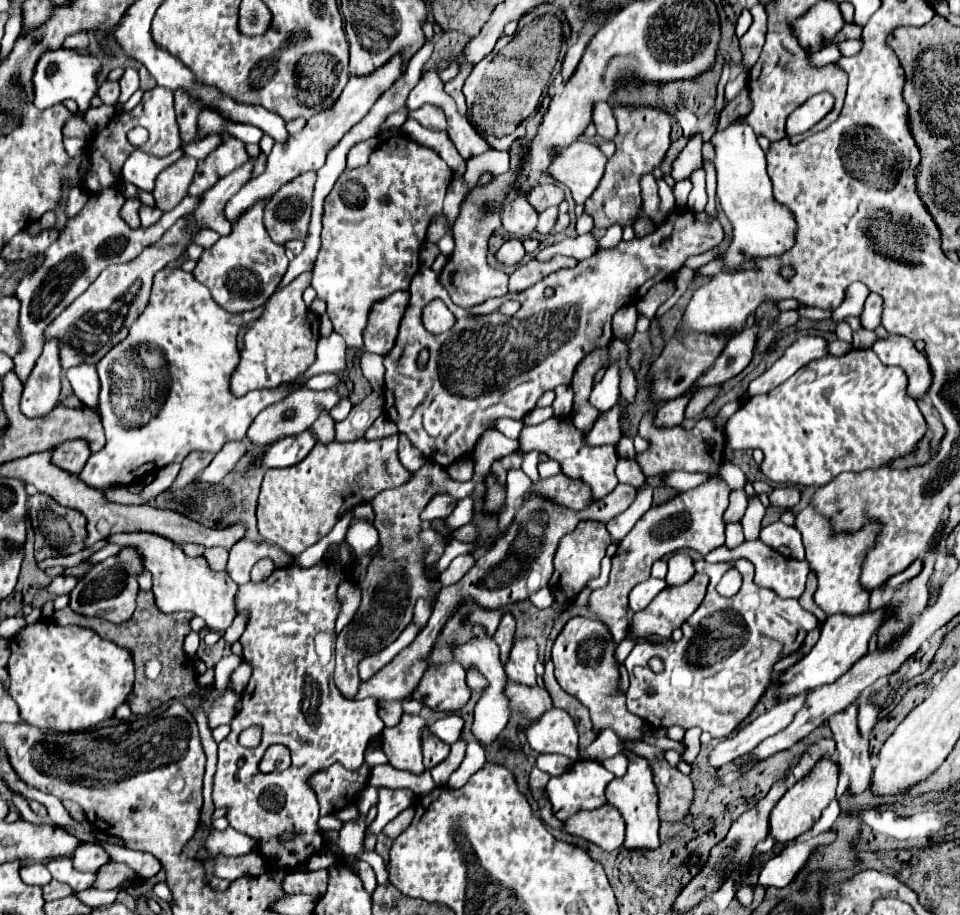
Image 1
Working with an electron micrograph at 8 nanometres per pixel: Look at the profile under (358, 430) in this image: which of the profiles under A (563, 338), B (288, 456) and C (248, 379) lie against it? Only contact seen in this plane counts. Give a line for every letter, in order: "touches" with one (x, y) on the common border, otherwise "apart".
A: touches (384, 401)
B: apart
C: apart

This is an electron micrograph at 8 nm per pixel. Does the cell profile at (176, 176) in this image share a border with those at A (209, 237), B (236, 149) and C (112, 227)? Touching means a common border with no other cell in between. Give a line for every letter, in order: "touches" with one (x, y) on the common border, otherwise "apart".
A: apart
B: touches (192, 178)
C: touches (175, 206)

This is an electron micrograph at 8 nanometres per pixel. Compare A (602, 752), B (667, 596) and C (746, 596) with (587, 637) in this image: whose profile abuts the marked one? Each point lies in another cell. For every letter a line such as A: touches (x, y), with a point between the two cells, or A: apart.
A: touches (613, 732)
B: touches (616, 656)
C: touches (636, 714)

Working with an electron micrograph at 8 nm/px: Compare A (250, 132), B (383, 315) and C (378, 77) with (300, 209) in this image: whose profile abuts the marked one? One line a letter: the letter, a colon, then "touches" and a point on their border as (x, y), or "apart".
A: apart
B: apart
C: touches (293, 179)

